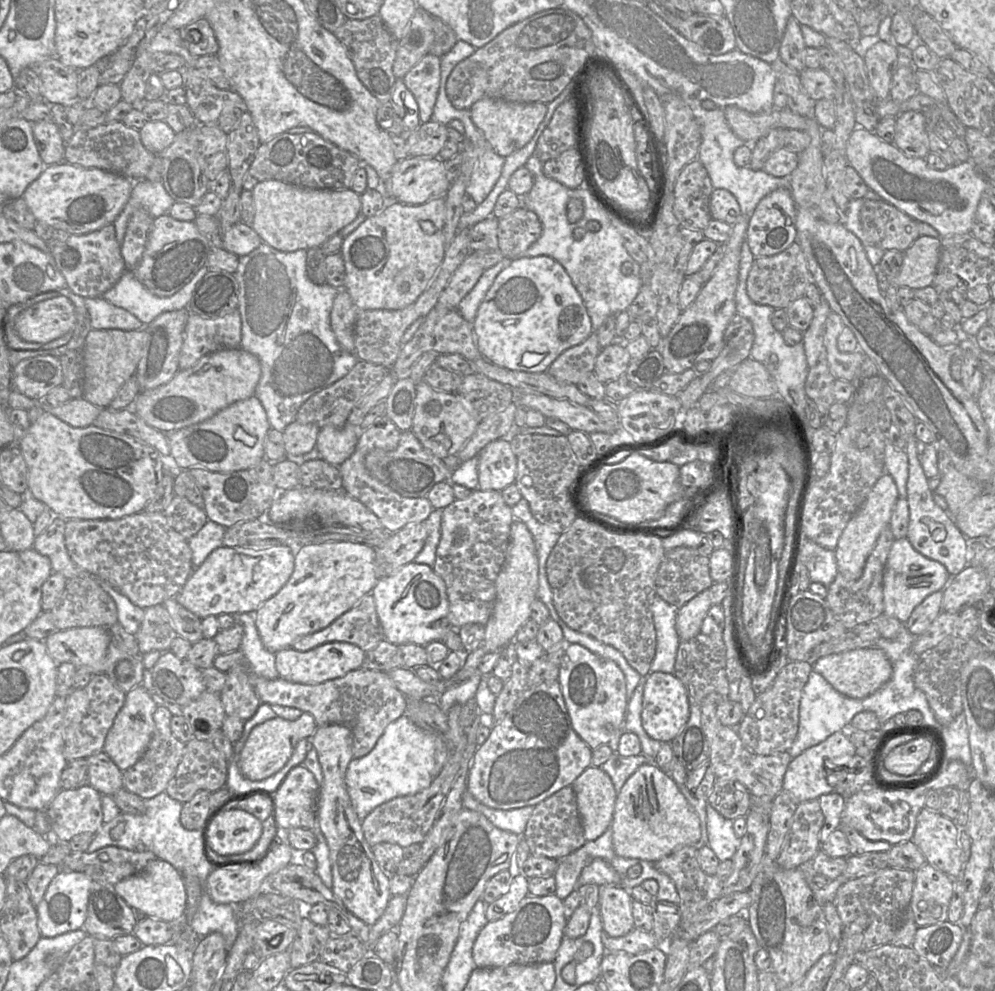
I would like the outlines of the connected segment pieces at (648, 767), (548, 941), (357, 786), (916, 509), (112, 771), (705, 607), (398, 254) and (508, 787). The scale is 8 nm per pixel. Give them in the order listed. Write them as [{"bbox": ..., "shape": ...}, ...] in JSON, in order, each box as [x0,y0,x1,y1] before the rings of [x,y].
[{"bbox":[611,763,702,863],"shape":[[[655,763],[641,765],[625,782],[617,795],[611,827],[613,850],[623,858],[655,863],[684,846],[702,846],[700,820],[695,809],[670,774]]]},{"bbox":[472,894,567,969],"shape":[[[529,894],[512,912],[501,919],[489,921],[482,928],[472,949],[473,960],[479,969],[504,967],[512,964],[553,962],[561,945],[567,921],[564,916],[563,900],[556,895],[532,896]]]},{"bbox":[345,715,435,821],"shape":[[[405,715],[390,723],[370,753],[353,758],[345,784],[357,817],[362,821],[379,805],[428,788],[435,777],[434,736],[413,724]]]},{"bbox":[904,435,970,577],"shape":[[[904,435],[905,452],[908,455],[909,476],[907,501],[910,511],[907,539],[913,548],[927,558],[945,566],[951,577],[958,575],[970,562],[970,541],[963,535],[954,518],[934,501],[918,453],[918,439],[915,435]]]},{"bbox":[87,752,123,796],"shape":[[[97,752],[87,758],[89,785],[102,794],[112,796],[123,788],[123,771],[104,752]]]},{"bbox":[675,589,711,642],"shape":[[[708,589],[678,608],[675,627],[680,642],[688,641],[701,632],[702,623],[711,606],[711,593]]]},{"bbox":[340,197,446,310],"shape":[[[436,197],[424,204],[409,205],[386,198],[385,208],[366,220],[344,238],[340,253],[345,264],[344,289],[360,310],[399,310],[414,303],[426,290],[438,271],[446,252],[444,225],[445,197]]]},{"bbox":[467,680,592,810],"shape":[[[558,680],[526,688],[513,709],[491,728],[488,739],[480,745],[469,770],[467,791],[480,803],[494,809],[510,810],[534,807],[574,780],[591,766],[592,749],[574,731]]]}]

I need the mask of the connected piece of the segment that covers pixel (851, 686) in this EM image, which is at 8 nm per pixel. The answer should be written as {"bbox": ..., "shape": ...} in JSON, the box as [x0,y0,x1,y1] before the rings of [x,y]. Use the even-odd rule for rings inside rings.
{"bbox":[812,648,892,699],"shape":[[[859,648],[818,659],[812,670],[822,675],[840,694],[848,698],[863,699],[876,692],[892,676],[892,664],[884,651],[877,648]]]}

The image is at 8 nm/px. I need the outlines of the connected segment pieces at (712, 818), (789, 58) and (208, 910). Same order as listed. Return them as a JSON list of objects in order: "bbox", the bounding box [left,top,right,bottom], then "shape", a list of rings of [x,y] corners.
[{"bbox":[706,803,741,861],"shape":[[[709,803],[706,806],[708,846],[720,861],[732,859],[741,839],[736,837],[733,820],[724,818]]]},{"bbox":[779,16,806,73],"shape":[[[791,16],[787,21],[780,45],[779,58],[800,73],[806,68],[804,64],[805,48],[806,45],[802,36],[801,25]]]},{"bbox":[190,892,239,952],"shape":[[[204,892],[198,910],[190,919],[190,927],[199,938],[204,938],[213,932],[221,933],[229,952],[239,932],[236,908],[231,904],[215,903]]]}]

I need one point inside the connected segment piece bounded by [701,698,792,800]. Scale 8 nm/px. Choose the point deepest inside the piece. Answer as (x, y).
(763, 775)

